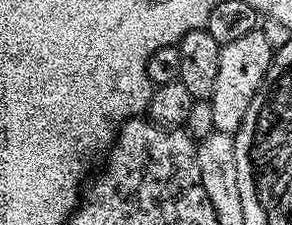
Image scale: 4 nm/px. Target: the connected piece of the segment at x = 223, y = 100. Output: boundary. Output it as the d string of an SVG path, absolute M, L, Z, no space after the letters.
M260 28L246 32L246 36L220 47L218 77L210 99L212 130L235 135L236 131L240 129L242 120L246 120L246 108L250 108L250 100L254 100L261 84L264 83L264 77L272 63L273 53L274 49Z

